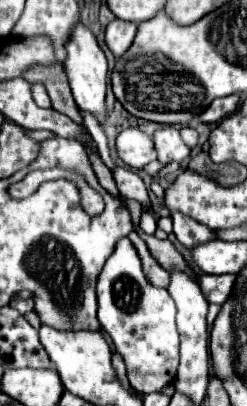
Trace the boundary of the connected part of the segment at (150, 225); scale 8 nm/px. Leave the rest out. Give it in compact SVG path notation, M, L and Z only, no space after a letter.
M144 210L144 212L142 212L140 230L142 230L144 234L154 234L154 230L156 230L156 218L154 218L148 210Z

